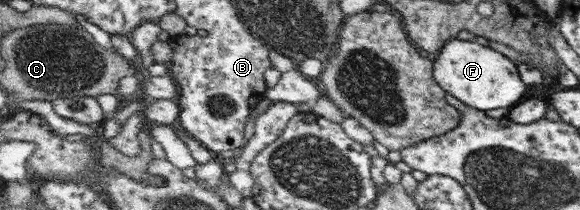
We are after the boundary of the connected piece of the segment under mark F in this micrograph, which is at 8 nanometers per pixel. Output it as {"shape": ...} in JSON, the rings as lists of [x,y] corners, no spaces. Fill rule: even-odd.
{"shape":[[[458,38],[446,41],[443,49],[439,51],[439,59],[434,69],[437,69],[435,78],[437,83],[461,99],[463,103],[489,111],[499,107],[511,107],[525,97],[525,83],[521,81],[517,64],[507,59],[500,51],[489,46],[479,45],[479,41],[464,41]]]}

